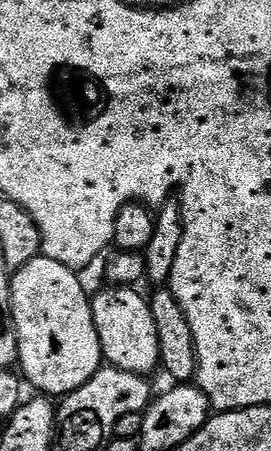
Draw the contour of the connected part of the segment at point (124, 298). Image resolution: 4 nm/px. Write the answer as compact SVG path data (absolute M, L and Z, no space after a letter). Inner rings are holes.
M102 287L98 296L92 297L95 330L99 334L101 354L106 365L130 372L136 376L148 377L149 372L158 371L159 334L155 334L155 318L151 318L149 301L137 293L136 287Z

